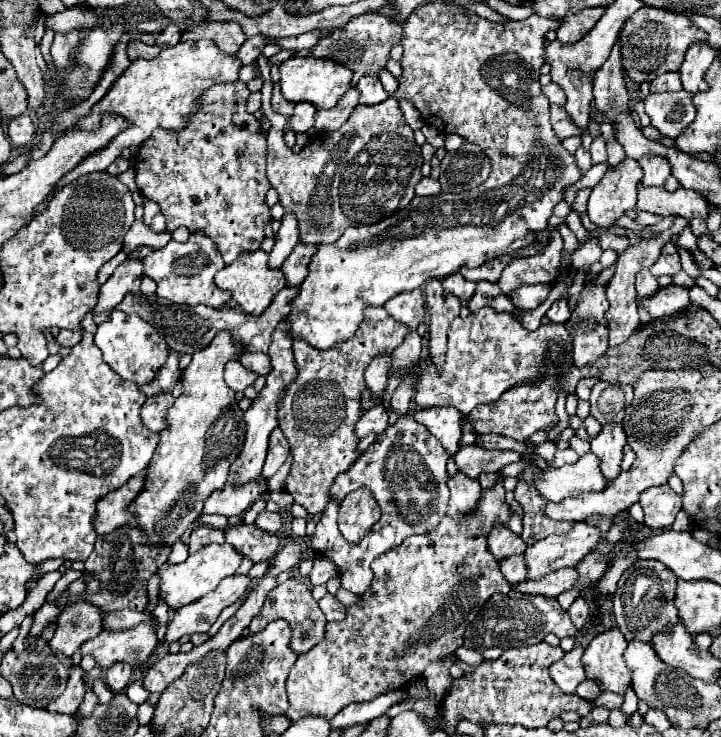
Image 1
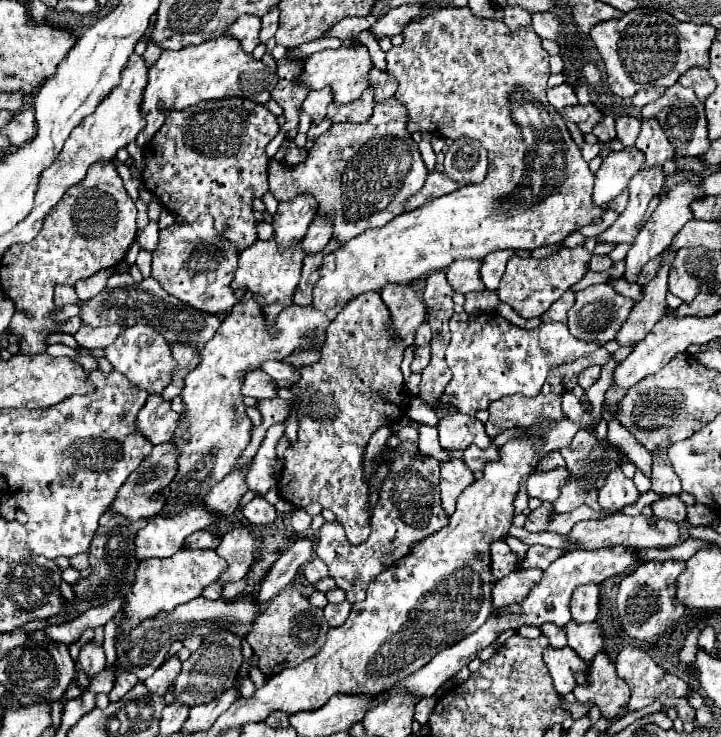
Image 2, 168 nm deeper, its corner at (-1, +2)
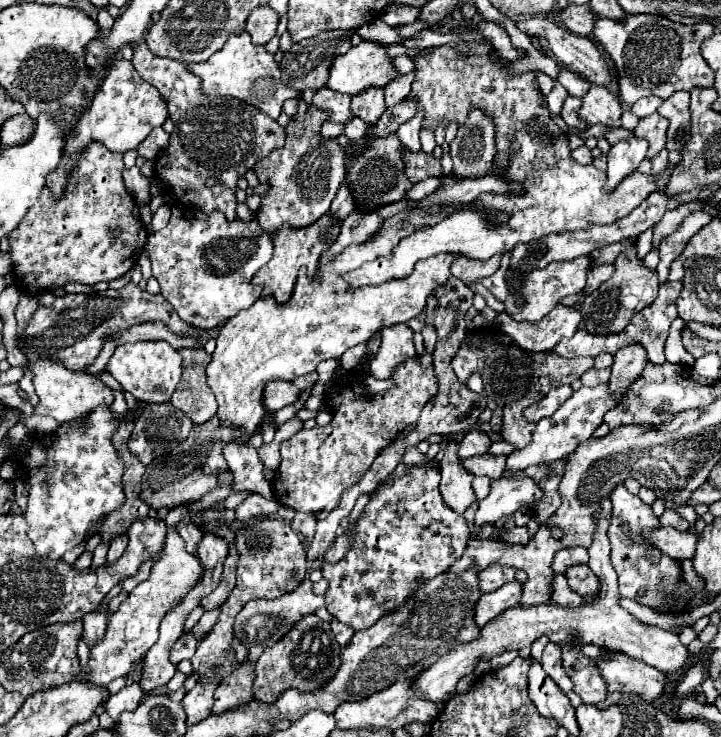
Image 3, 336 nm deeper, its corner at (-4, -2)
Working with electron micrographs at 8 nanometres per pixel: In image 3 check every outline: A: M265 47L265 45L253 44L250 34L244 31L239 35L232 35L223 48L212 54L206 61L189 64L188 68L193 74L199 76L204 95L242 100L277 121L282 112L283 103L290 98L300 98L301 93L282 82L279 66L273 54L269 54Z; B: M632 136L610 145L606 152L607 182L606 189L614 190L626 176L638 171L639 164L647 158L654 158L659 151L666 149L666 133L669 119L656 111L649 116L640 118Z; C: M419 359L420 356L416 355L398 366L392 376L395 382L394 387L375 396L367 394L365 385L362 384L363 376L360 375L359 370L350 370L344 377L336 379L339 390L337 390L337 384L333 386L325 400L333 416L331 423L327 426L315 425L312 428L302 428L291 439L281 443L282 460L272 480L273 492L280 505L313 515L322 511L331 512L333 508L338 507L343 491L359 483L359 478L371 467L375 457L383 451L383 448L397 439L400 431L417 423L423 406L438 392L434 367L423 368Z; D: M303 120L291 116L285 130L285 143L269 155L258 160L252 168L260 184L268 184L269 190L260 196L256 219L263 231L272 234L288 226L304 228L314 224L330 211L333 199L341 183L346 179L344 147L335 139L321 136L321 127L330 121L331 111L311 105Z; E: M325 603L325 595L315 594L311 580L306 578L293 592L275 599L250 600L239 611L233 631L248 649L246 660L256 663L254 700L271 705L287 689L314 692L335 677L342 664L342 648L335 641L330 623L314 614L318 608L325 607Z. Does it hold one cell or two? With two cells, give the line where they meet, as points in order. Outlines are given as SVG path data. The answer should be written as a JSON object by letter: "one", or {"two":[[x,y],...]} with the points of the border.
{"A":"one","B":{"two":[[632,135],[642,137],[647,142],[646,156]]},"C":"one","D":"one","E":{"two":[[313,614],[305,615],[282,638],[266,648],[258,656],[256,662]]}}

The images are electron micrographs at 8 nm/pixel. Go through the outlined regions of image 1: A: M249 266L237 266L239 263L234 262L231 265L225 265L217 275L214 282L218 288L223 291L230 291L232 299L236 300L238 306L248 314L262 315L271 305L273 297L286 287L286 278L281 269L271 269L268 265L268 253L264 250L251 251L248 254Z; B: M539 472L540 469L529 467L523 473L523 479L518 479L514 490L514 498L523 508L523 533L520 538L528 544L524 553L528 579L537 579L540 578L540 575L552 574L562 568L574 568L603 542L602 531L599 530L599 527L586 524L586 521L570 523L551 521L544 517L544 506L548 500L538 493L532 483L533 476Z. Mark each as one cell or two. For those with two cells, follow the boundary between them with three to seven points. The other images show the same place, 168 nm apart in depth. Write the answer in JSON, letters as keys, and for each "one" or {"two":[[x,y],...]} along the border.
{"A":"one","B":{"two":[[573,523],[567,531],[546,535],[528,545]]}}

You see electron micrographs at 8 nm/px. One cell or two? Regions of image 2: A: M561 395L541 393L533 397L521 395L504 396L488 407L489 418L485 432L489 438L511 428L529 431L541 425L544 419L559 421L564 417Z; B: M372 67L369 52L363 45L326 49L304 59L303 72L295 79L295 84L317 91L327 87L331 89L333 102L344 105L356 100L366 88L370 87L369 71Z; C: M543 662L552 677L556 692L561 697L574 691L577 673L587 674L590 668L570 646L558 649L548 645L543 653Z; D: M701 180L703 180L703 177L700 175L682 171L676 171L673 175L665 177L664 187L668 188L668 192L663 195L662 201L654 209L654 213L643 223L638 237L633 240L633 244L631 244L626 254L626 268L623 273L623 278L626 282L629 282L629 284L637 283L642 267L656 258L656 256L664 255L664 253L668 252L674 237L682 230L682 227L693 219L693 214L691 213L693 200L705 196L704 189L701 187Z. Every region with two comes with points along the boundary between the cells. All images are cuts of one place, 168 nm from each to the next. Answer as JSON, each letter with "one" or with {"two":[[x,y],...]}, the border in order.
{"A":"one","B":"one","C":"one","D":"one"}

